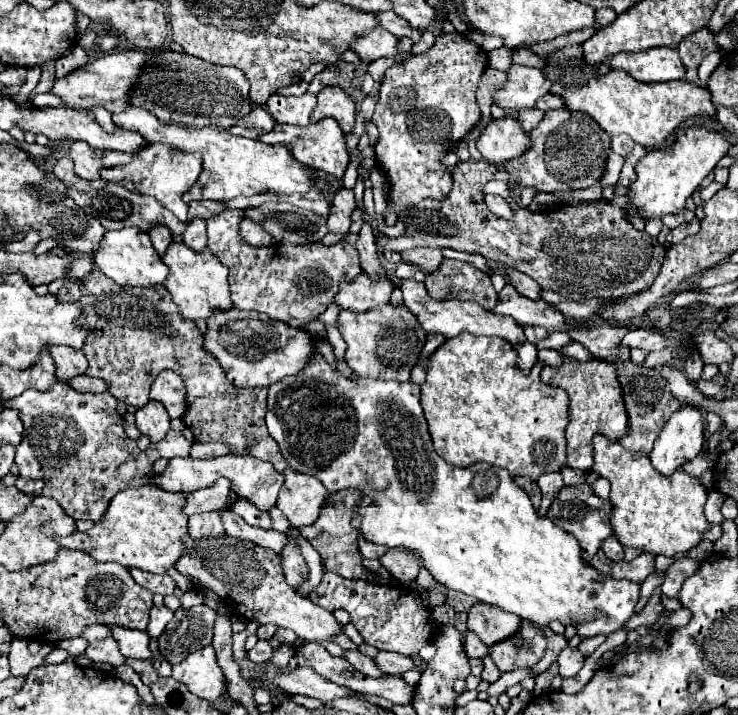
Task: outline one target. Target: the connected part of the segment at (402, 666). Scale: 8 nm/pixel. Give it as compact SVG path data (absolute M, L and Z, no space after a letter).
M377 652L373 662L385 674L397 674L397 672L403 674L407 670L417 670L417 666L415 666L415 662L411 658L395 654L395 652Z

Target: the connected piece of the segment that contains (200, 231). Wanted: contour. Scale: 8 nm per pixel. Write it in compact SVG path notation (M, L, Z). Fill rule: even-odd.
M193 218L187 222L187 228L181 234L183 242L191 246L193 250L203 250L207 246L207 234L205 234L205 220Z

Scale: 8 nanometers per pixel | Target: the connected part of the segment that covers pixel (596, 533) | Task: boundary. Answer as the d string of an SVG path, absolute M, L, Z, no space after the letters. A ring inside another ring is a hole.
M581 484L581 486L565 486L559 496L551 502L549 510L547 510L547 518L551 518L559 528L563 528L565 532L569 532L571 536L575 536L579 540L581 546L581 556L585 562L591 560L591 556L599 550L601 542L613 534L613 528L609 524L609 512L611 512L611 504L609 500L597 498L591 492L589 484Z

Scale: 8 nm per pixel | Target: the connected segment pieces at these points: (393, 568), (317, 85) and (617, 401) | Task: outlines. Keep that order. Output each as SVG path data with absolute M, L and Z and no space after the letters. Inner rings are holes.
M389 550L383 558L379 558L379 562L393 578L397 578L399 582L405 582L405 584L413 582L419 568L421 568L419 560L413 554L407 554L405 550L403 552L401 550Z
M339 62L335 66L327 66L321 74L317 74L313 78L313 82L309 84L309 90L307 92L319 94L325 86L347 88L347 86L351 86L353 72L355 72L355 64L347 64L347 62Z
M595 358L589 362L563 360L559 368L543 366L541 380L549 386L561 386L569 396L569 424L567 424L567 464L577 470L591 470L593 466L593 446L591 438L603 432L609 440L619 440L621 434L629 430L627 410L623 406L621 386L615 376L613 362Z

